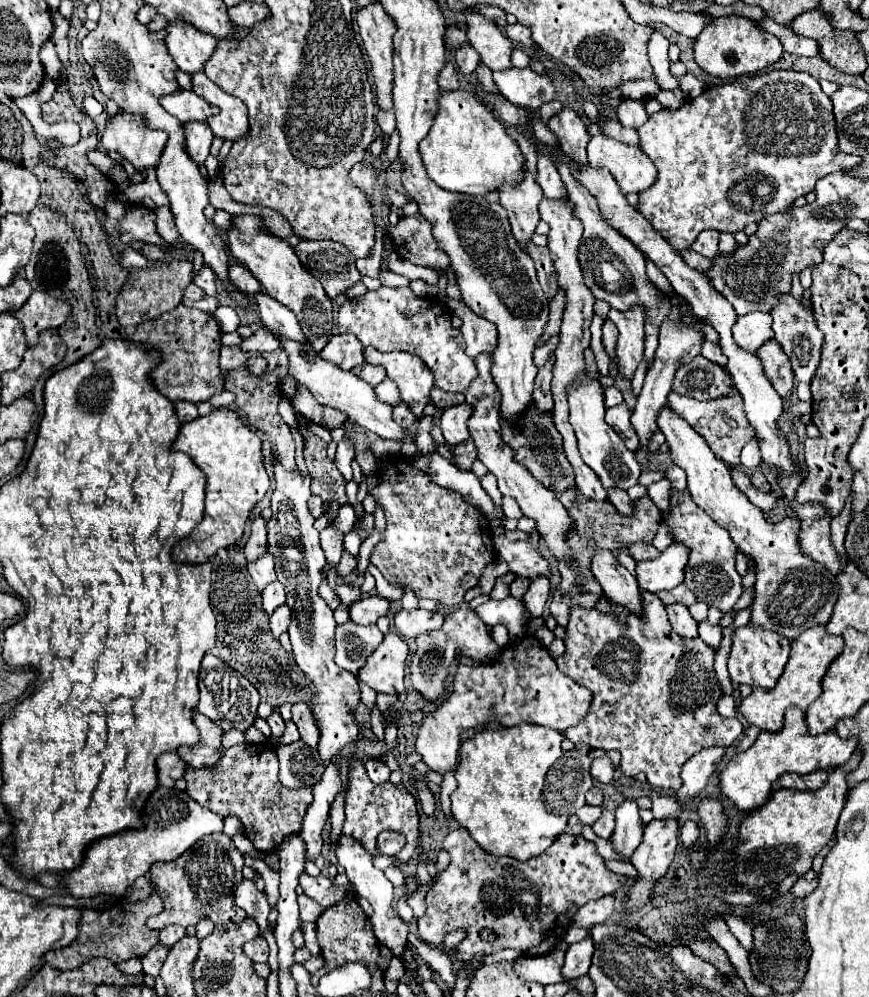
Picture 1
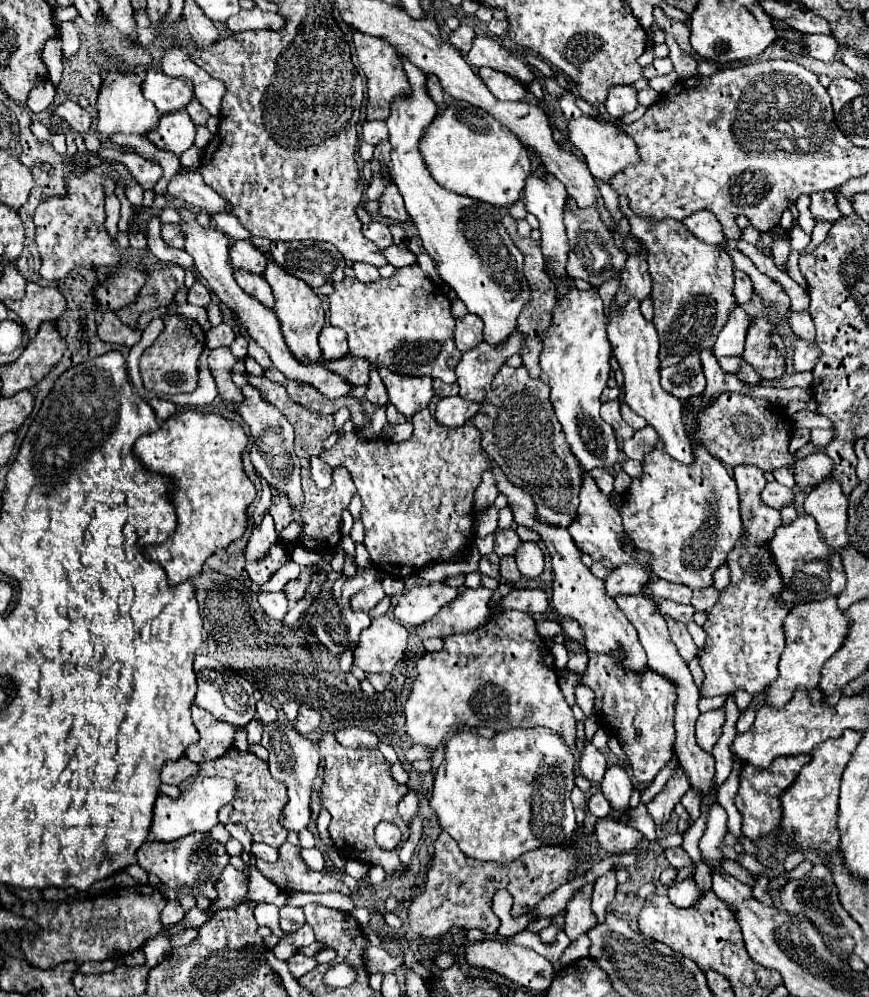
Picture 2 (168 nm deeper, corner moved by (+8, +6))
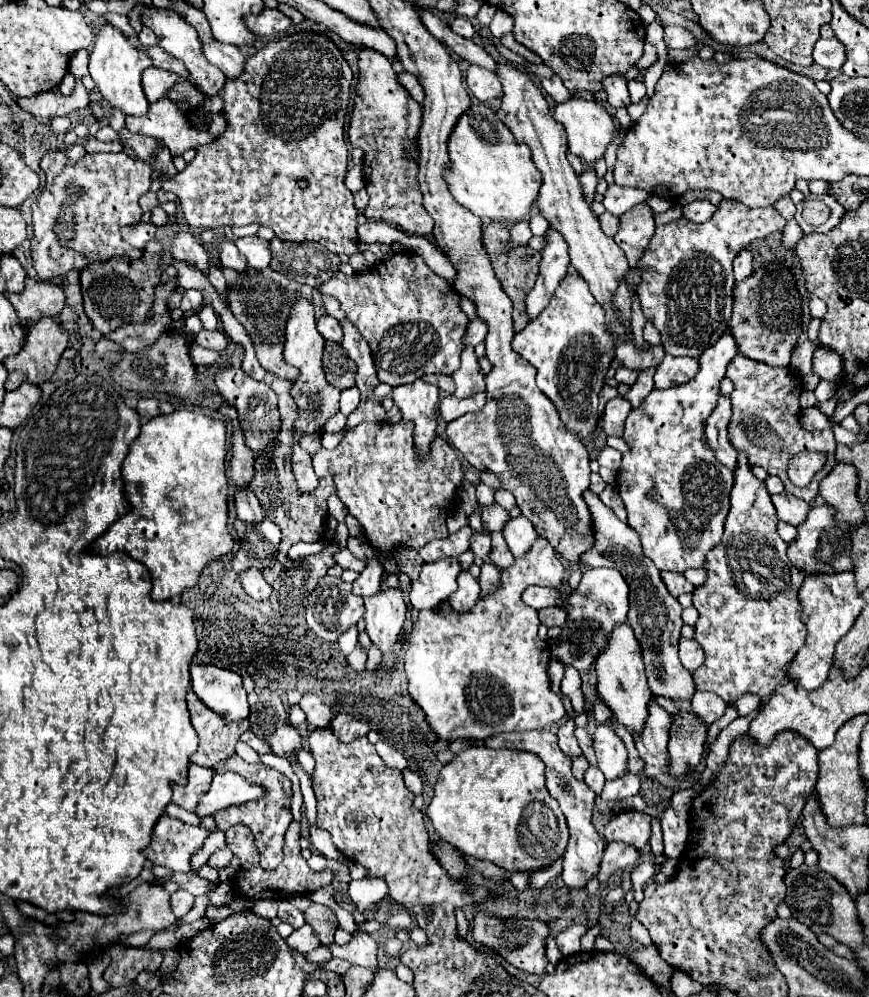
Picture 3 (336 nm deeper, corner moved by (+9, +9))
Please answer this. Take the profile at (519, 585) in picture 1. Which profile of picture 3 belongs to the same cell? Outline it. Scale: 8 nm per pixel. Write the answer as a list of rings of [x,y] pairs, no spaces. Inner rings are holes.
[[[491,534],[491,538],[493,538],[493,548],[489,552],[489,560],[493,564],[497,564],[499,568],[509,568],[515,562],[515,558],[513,558],[503,534]]]

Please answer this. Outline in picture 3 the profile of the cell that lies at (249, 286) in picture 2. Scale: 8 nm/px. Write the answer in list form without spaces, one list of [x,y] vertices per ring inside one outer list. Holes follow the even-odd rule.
[[[225,240],[219,248],[219,260],[223,266],[227,268],[233,268],[233,270],[245,270],[247,268],[247,262],[245,262],[245,256],[237,250],[237,246],[231,242],[231,240]]]

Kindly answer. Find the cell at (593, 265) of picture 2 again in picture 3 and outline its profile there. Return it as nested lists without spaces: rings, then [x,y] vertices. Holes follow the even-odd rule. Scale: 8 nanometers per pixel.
[[[589,168],[589,170],[585,170],[585,172],[581,174],[579,182],[581,182],[583,196],[585,196],[587,204],[591,204],[591,202],[593,202],[593,196],[595,196],[595,186],[597,186],[597,176],[595,176],[595,172],[593,172],[591,168]]]

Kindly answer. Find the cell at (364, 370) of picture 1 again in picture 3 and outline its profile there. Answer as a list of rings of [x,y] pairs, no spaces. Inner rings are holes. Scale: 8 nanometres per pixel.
[[[325,342],[325,352],[323,352],[323,368],[327,382],[339,390],[347,390],[355,386],[355,374],[357,366],[355,362],[345,354],[341,344],[335,342]]]

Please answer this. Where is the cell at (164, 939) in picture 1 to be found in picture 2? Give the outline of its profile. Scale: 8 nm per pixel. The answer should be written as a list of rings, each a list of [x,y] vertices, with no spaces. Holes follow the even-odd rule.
[[[172,899],[172,901],[166,903],[166,907],[164,907],[162,915],[160,915],[160,921],[162,921],[162,927],[172,927],[182,917],[184,917],[184,909],[182,909],[180,901],[178,899]]]

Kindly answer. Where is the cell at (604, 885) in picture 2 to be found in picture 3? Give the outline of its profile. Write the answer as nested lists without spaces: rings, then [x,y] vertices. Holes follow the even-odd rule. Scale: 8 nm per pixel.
[[[609,842],[605,846],[605,856],[601,860],[601,870],[599,870],[599,880],[607,882],[611,874],[633,868],[639,862],[639,850],[633,846],[625,846],[623,842]]]

